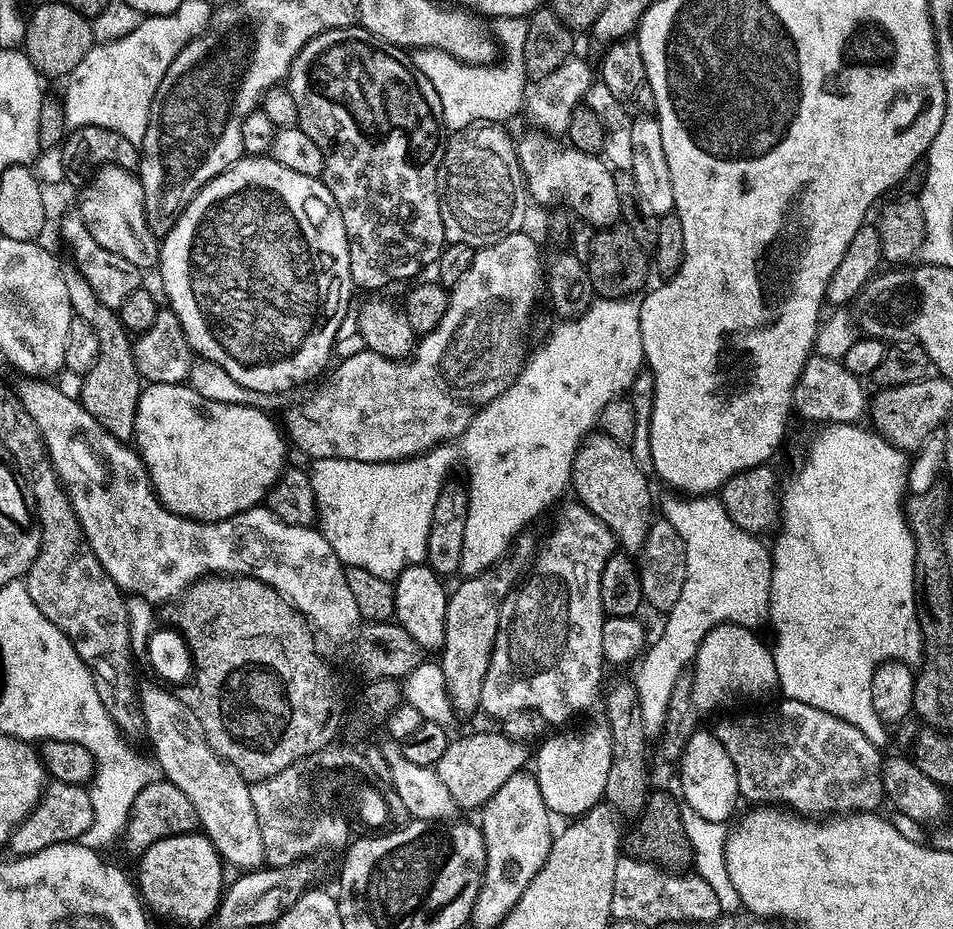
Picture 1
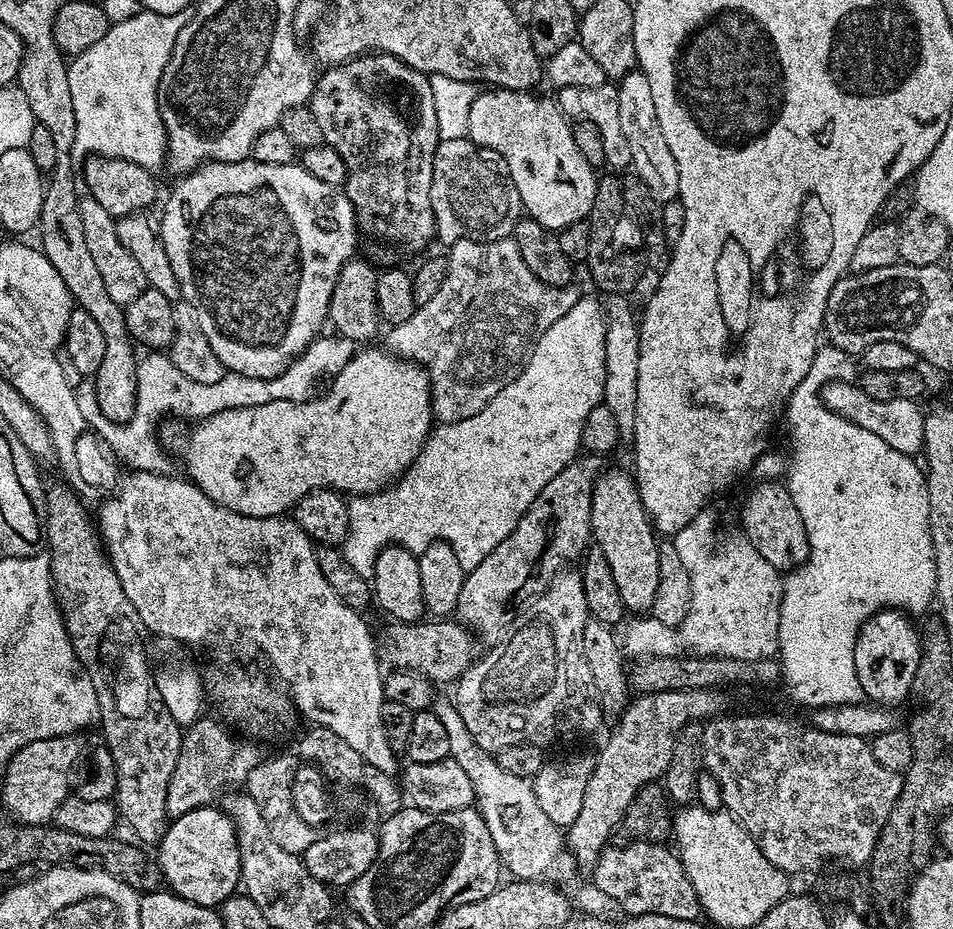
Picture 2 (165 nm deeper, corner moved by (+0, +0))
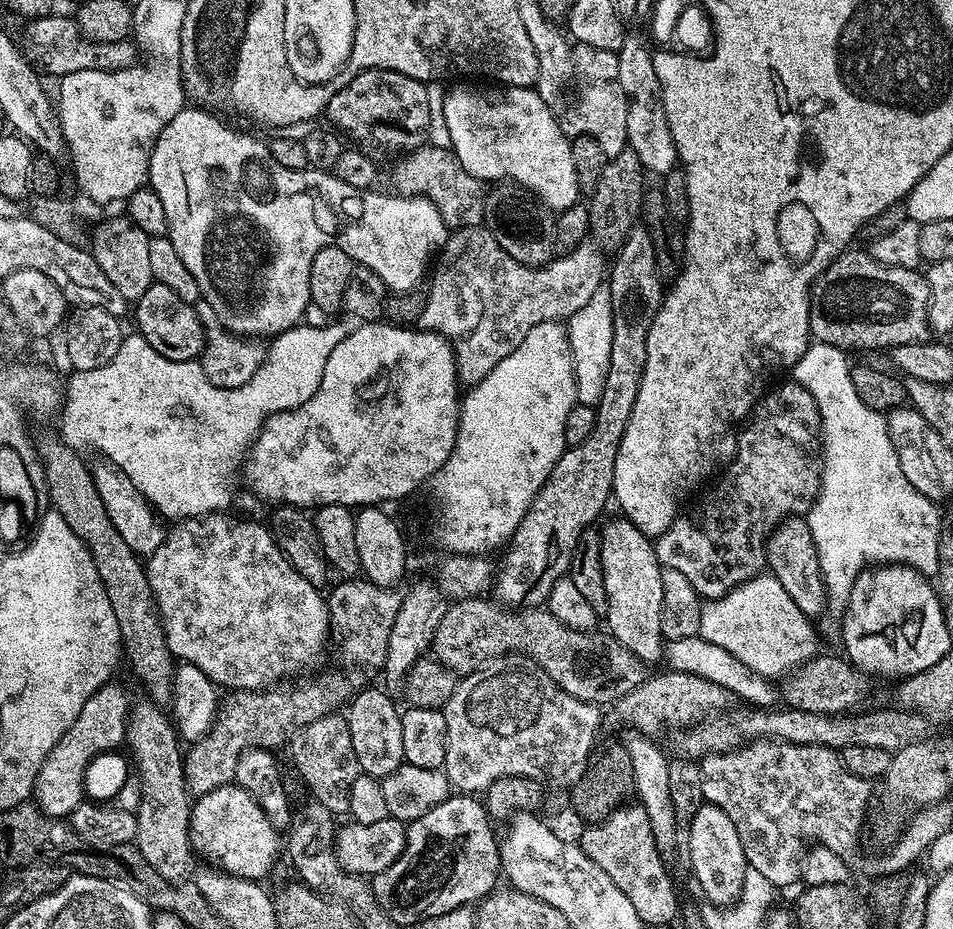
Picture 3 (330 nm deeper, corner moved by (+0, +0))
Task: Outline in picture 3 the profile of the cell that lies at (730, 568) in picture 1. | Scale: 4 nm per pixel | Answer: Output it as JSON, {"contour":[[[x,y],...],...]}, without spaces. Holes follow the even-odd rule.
{"contour":[[[761,574],[730,590],[722,598],[701,603],[700,635],[722,650],[730,650],[742,666],[750,666],[759,676],[787,677],[813,660],[821,651],[813,621],[786,594],[782,582],[771,574]]]}

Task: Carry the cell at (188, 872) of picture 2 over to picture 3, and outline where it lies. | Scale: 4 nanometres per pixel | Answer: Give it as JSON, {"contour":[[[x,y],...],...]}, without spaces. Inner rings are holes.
{"contour":[[[235,782],[195,797],[188,831],[192,834],[195,851],[202,852],[207,863],[223,872],[257,882],[263,881],[263,876],[275,866],[276,851],[282,848],[281,833],[270,822],[262,806]]]}

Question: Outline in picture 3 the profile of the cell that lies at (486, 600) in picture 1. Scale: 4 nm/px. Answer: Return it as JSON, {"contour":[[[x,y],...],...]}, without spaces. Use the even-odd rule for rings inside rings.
{"contour":[[[644,227],[632,228],[615,256],[616,261],[613,264],[611,261],[610,271],[606,276],[610,290],[614,338],[610,338],[610,370],[606,370],[606,386],[602,386],[602,398],[594,405],[596,410],[594,430],[590,430],[590,435],[582,442],[578,442],[578,446],[565,447],[554,470],[550,470],[550,478],[546,478],[546,482],[538,490],[531,506],[525,510],[522,522],[508,541],[506,545],[508,554],[501,566],[499,564],[498,573],[494,578],[495,599],[505,606],[543,605],[550,586],[554,586],[554,582],[567,573],[570,558],[574,554],[574,546],[578,546],[578,538],[586,529],[597,523],[595,520],[599,518],[600,511],[607,506],[608,500],[610,504],[614,458],[618,458],[618,446],[622,442],[622,434],[626,434],[626,422],[630,422],[630,414],[638,398],[638,386],[646,370],[646,342],[650,326],[658,314],[661,302],[664,301],[666,291],[660,273],[656,271],[654,242],[650,242],[650,234]]]}

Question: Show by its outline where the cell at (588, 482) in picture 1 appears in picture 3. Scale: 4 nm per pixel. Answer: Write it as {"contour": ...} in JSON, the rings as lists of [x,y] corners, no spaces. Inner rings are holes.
{"contour":[[[617,518],[600,532],[602,574],[608,599],[607,631],[630,654],[651,666],[664,655],[666,641],[662,634],[662,574],[653,541],[629,520]]]}

